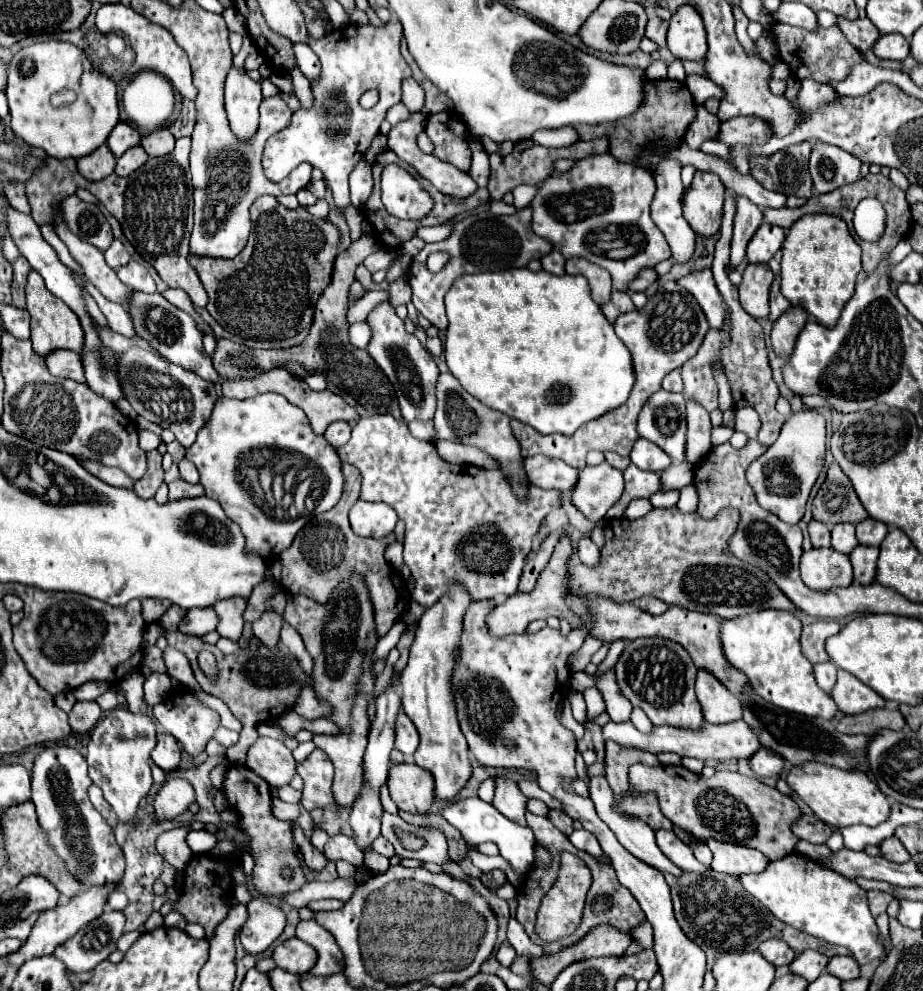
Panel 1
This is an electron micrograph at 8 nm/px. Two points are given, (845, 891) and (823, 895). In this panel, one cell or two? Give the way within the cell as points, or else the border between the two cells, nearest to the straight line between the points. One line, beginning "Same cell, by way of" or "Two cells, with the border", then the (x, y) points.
Same cell, by way of (834, 895)

